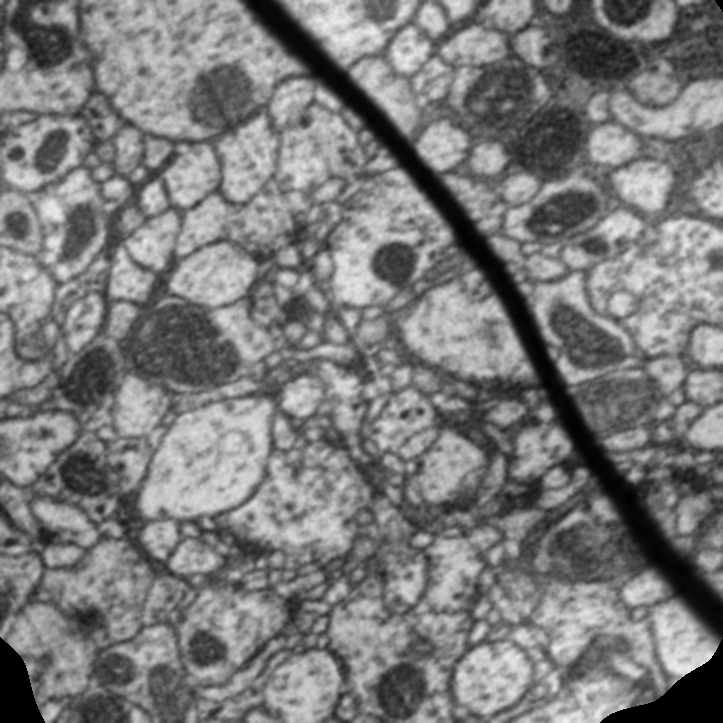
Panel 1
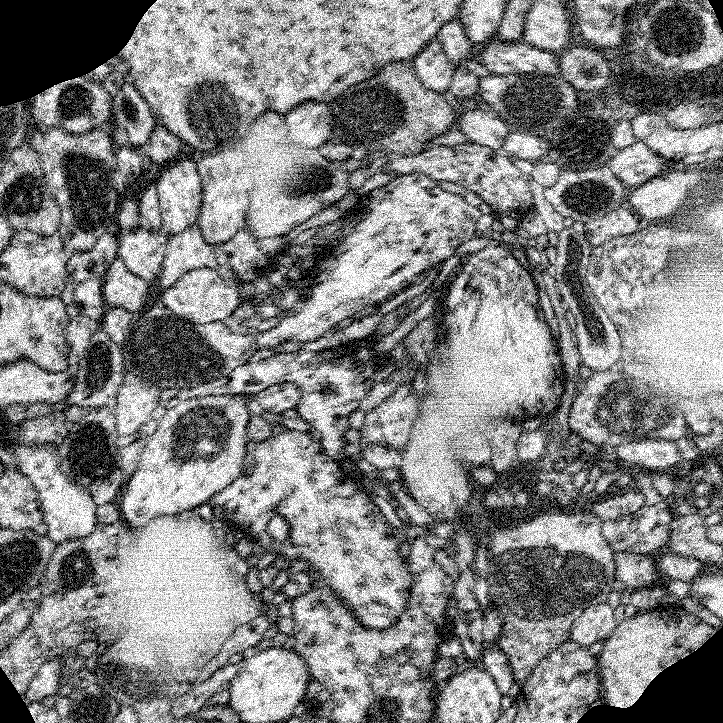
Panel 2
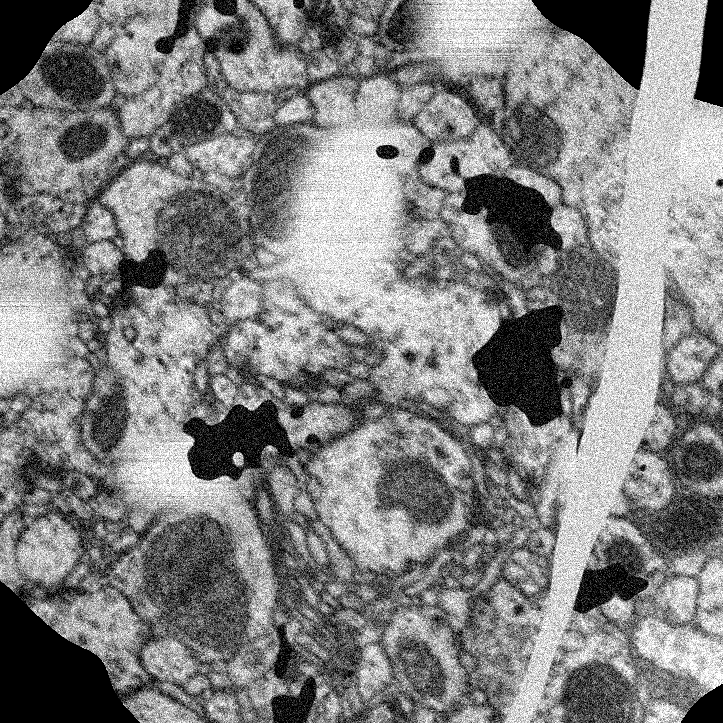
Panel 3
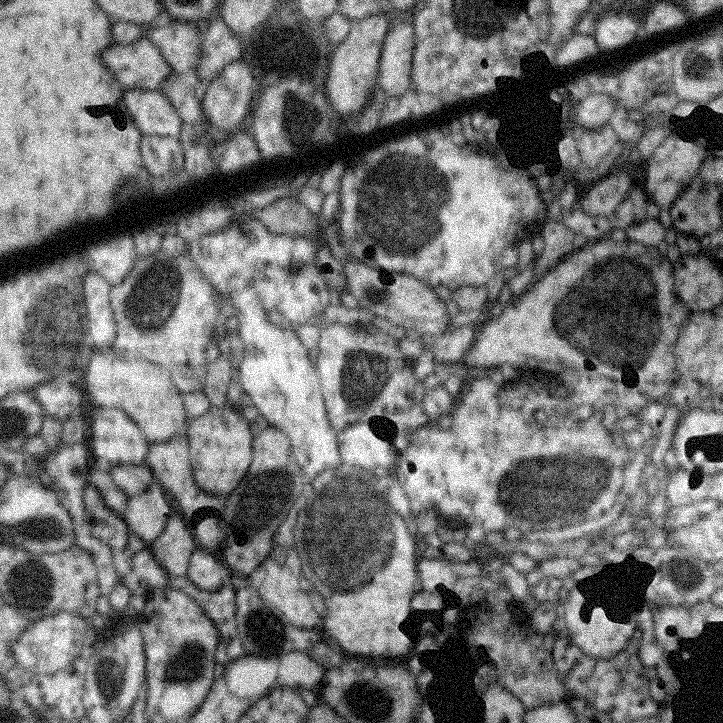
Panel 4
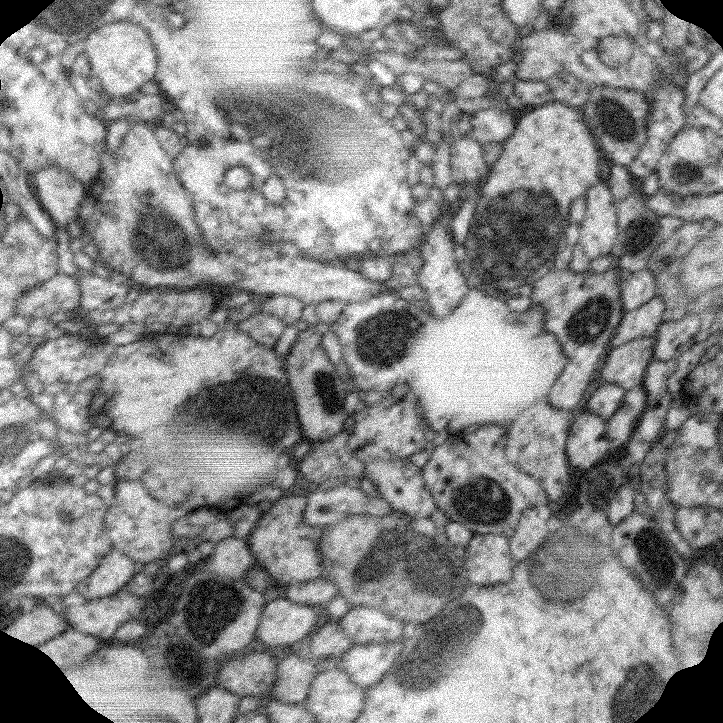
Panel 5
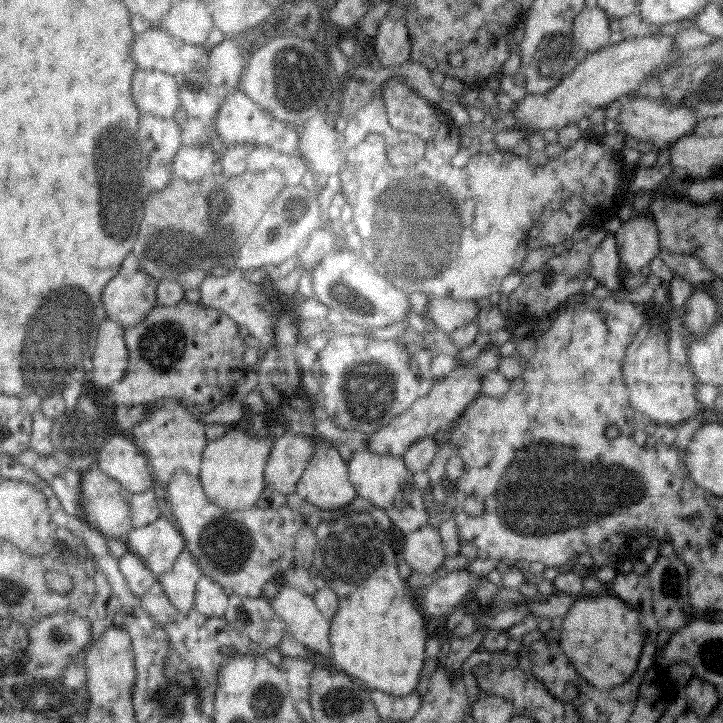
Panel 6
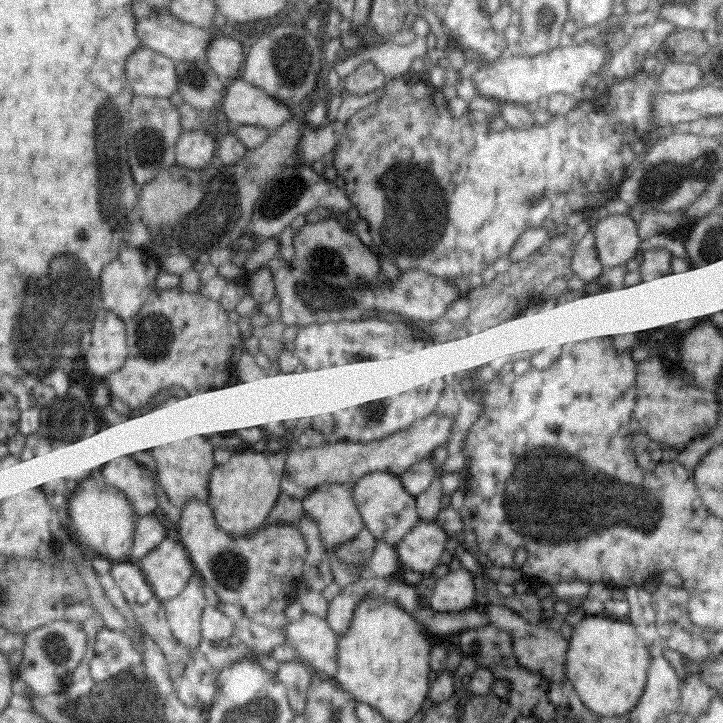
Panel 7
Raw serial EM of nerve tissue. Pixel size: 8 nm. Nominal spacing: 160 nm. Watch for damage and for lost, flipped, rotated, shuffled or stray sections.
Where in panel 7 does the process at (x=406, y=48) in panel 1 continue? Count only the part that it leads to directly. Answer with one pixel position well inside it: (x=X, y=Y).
(x=196, y=150)

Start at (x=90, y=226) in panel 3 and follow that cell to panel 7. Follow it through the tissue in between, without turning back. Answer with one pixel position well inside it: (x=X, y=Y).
(x=454, y=592)

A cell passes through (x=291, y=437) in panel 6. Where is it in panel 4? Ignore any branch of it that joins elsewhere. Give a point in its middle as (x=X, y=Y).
(x=253, y=512)

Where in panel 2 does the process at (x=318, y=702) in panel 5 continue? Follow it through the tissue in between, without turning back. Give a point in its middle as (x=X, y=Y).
(x=481, y=13)

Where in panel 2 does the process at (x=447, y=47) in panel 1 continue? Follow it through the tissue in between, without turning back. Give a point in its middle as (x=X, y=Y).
(x=516, y=59)

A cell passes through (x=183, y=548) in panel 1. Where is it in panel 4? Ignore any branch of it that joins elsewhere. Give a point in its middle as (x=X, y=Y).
(x=437, y=576)

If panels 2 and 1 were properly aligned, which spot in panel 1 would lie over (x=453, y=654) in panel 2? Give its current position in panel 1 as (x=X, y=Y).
(x=469, y=634)

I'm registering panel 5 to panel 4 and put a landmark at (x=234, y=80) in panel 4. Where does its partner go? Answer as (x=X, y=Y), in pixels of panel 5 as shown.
(x=239, y=679)

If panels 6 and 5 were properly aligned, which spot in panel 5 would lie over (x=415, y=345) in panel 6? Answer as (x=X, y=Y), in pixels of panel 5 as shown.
(x=323, y=340)

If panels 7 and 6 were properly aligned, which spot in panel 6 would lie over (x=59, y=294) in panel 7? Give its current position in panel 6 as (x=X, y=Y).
(x=63, y=305)

